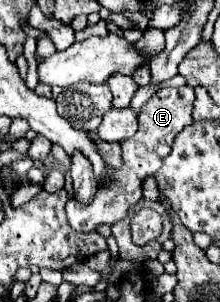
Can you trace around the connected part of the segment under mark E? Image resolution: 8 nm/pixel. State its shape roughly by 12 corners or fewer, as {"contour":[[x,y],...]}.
{"contour":[[162,88],[122,140],[122,166],[92,204],[68,200],[78,232],[114,224],[142,198],[142,184],[182,128],[194,88]]}

